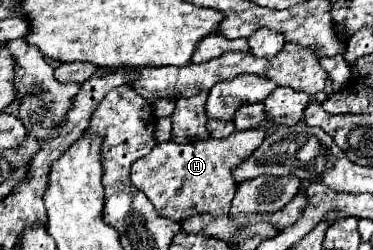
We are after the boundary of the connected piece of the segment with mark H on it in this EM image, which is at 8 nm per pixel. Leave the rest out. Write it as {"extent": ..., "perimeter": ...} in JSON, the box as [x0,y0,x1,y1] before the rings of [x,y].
{"extent":[132,129,264,221],"perimeter":[[[264,129],[234,131],[224,139],[206,139],[196,143],[178,145],[172,141],[158,143],[154,149],[132,163],[132,183],[150,199],[162,217],[184,221],[194,213],[210,213],[214,217],[226,215],[230,211],[236,183],[232,179],[232,169],[246,161],[256,147],[264,141]]]}

